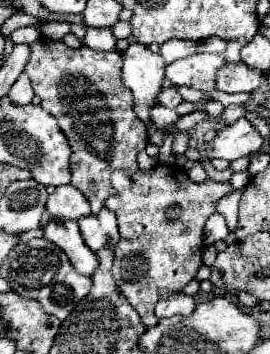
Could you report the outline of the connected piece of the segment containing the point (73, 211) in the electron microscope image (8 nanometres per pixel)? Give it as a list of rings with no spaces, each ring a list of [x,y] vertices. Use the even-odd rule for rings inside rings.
[[[60,185],[48,197],[46,209],[48,209],[50,217],[60,219],[60,221],[68,221],[68,219],[78,219],[82,215],[88,215],[90,203],[84,197],[84,193],[80,189],[76,189],[74,185]]]

